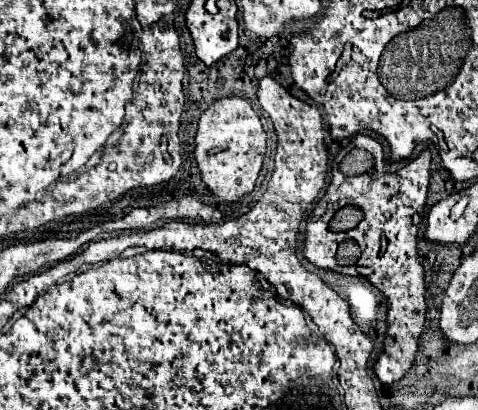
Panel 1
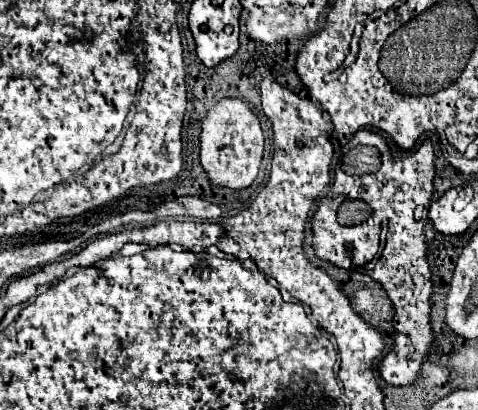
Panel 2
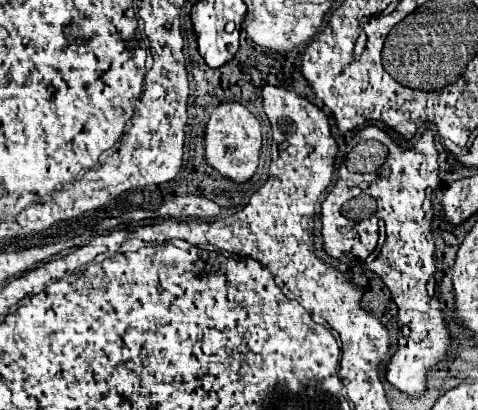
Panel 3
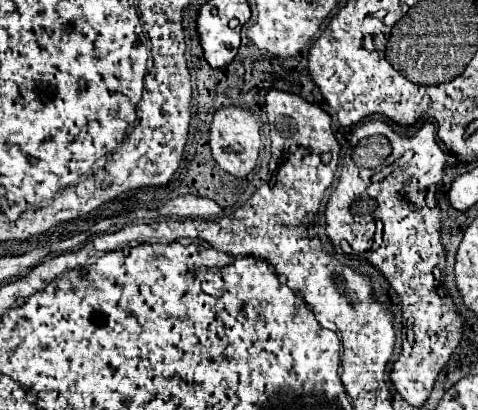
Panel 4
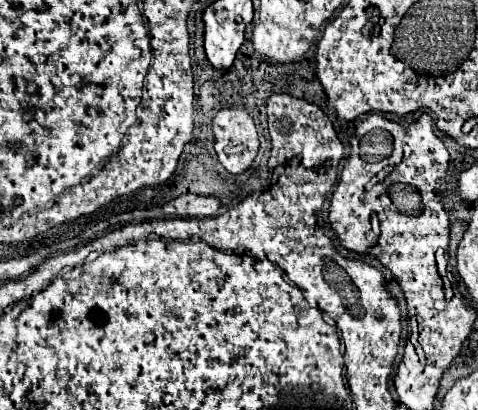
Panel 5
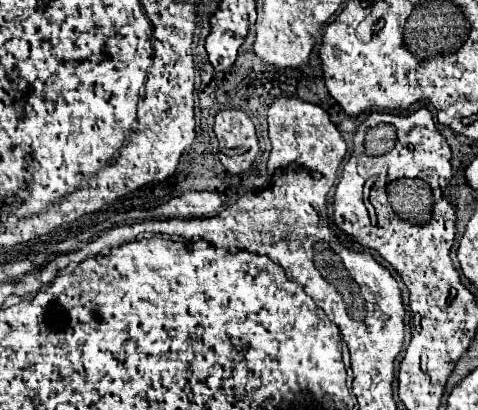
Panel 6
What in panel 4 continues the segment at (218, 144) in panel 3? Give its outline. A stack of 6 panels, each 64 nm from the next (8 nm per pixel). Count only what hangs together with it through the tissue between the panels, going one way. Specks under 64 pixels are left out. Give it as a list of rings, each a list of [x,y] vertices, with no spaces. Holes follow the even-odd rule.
[[[226,106],[226,108],[220,108],[214,118],[212,118],[212,124],[210,124],[210,152],[212,152],[212,158],[216,160],[216,164],[228,172],[228,174],[234,174],[236,178],[244,178],[246,174],[250,174],[256,166],[256,184],[258,188],[269,180],[269,162],[271,159],[271,139],[269,133],[269,124],[266,116],[266,124],[261,125],[261,118],[264,116],[258,116],[250,114],[250,111],[244,108],[238,108],[238,106]]]

